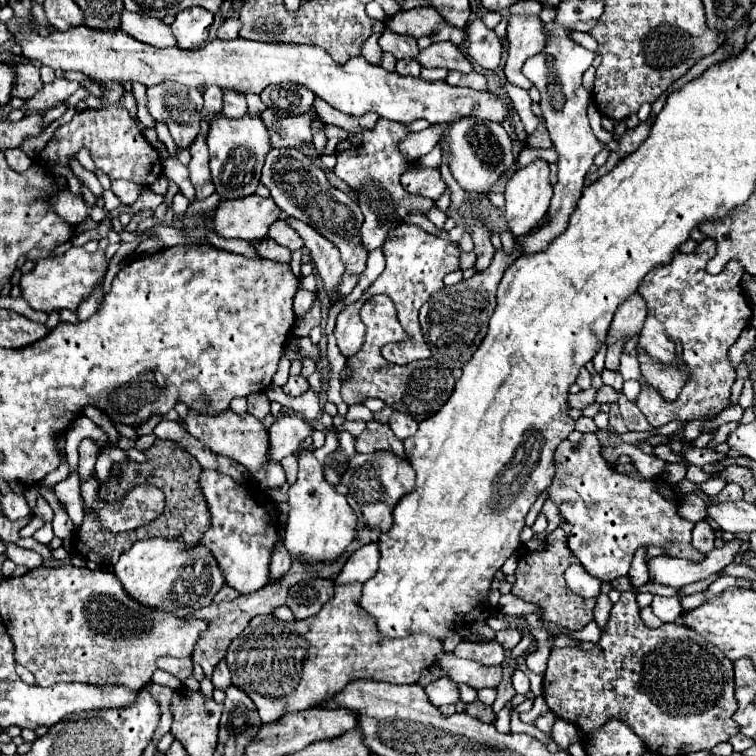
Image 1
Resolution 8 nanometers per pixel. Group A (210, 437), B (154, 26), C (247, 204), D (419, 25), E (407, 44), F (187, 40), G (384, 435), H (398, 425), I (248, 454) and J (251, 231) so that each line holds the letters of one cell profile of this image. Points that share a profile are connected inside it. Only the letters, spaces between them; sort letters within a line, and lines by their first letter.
A I
B
C J
D
E
F
G
H

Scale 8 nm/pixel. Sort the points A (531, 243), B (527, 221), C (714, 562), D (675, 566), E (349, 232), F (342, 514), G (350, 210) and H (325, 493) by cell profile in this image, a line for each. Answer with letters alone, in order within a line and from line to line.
A
B
C D
E G
F H

